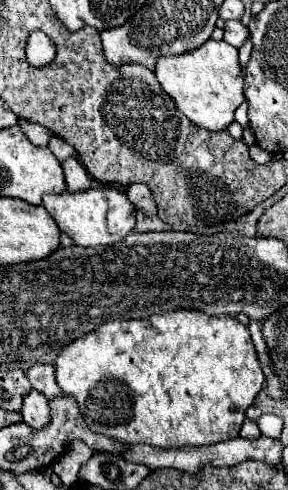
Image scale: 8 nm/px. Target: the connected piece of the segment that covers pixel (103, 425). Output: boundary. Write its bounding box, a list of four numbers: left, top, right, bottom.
[55,310,265,448]

